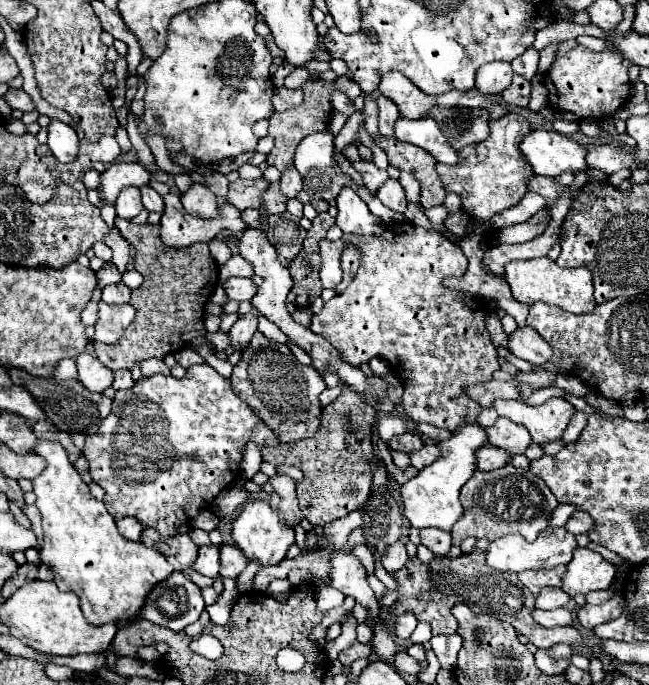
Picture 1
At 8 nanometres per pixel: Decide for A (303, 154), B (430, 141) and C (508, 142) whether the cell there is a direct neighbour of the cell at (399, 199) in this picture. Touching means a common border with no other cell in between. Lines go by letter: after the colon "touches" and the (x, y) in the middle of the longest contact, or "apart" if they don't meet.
A: touches (386, 206)
B: apart
C: apart

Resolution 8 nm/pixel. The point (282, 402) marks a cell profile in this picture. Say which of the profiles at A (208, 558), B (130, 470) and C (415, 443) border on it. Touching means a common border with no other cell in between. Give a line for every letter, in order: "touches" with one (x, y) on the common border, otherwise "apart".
A: apart
B: touches (254, 412)
C: apart

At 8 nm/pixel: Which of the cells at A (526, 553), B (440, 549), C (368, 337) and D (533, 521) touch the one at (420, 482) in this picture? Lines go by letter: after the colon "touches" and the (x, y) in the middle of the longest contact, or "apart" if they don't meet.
A: apart
B: touches (435, 527)
C: touches (463, 425)
D: touches (460, 501)

